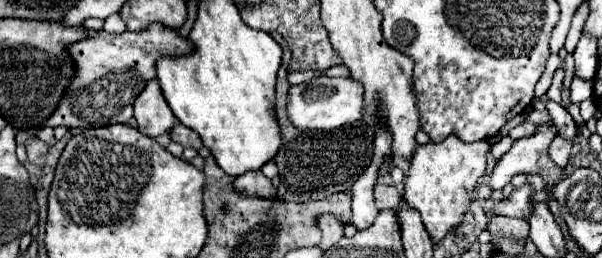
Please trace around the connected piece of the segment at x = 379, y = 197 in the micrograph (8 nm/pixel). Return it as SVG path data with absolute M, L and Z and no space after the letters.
M377 183L375 185L375 203L377 203L377 209L383 211L383 209L395 209L399 199L401 199L401 193L397 193L395 187L391 185L381 185Z

